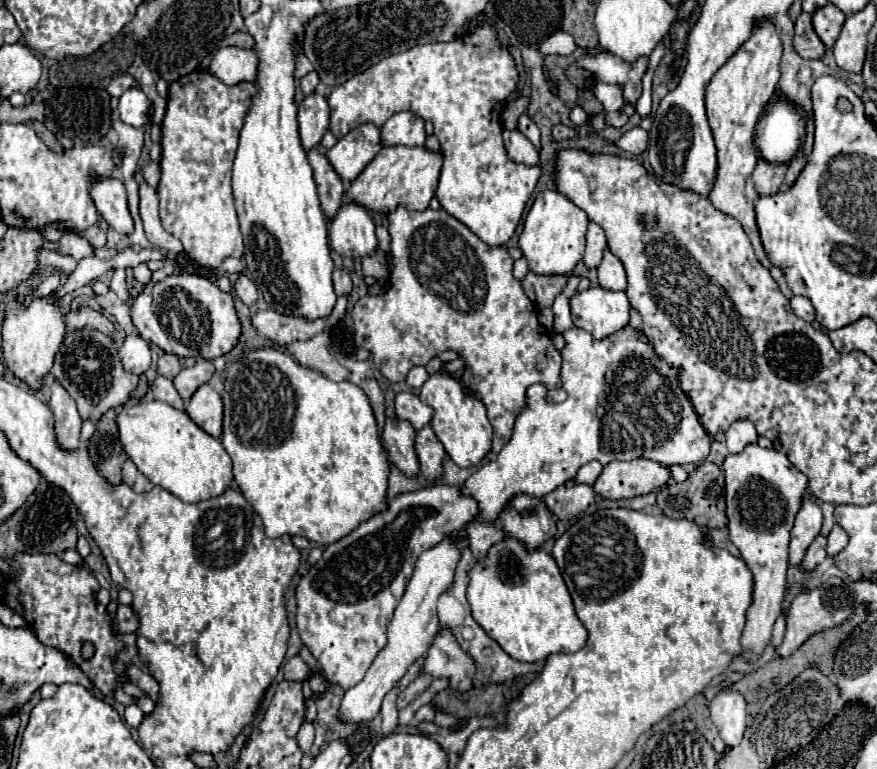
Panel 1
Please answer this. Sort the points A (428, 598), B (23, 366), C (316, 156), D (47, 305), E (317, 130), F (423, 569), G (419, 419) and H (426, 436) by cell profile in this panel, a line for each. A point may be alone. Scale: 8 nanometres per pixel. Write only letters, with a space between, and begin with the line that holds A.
A F
B D
C
E
G
H

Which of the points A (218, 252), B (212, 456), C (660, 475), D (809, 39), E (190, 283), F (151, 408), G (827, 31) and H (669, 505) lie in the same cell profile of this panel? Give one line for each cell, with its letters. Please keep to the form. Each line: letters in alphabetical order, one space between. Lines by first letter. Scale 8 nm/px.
A
B F
C
D
E
G
H

